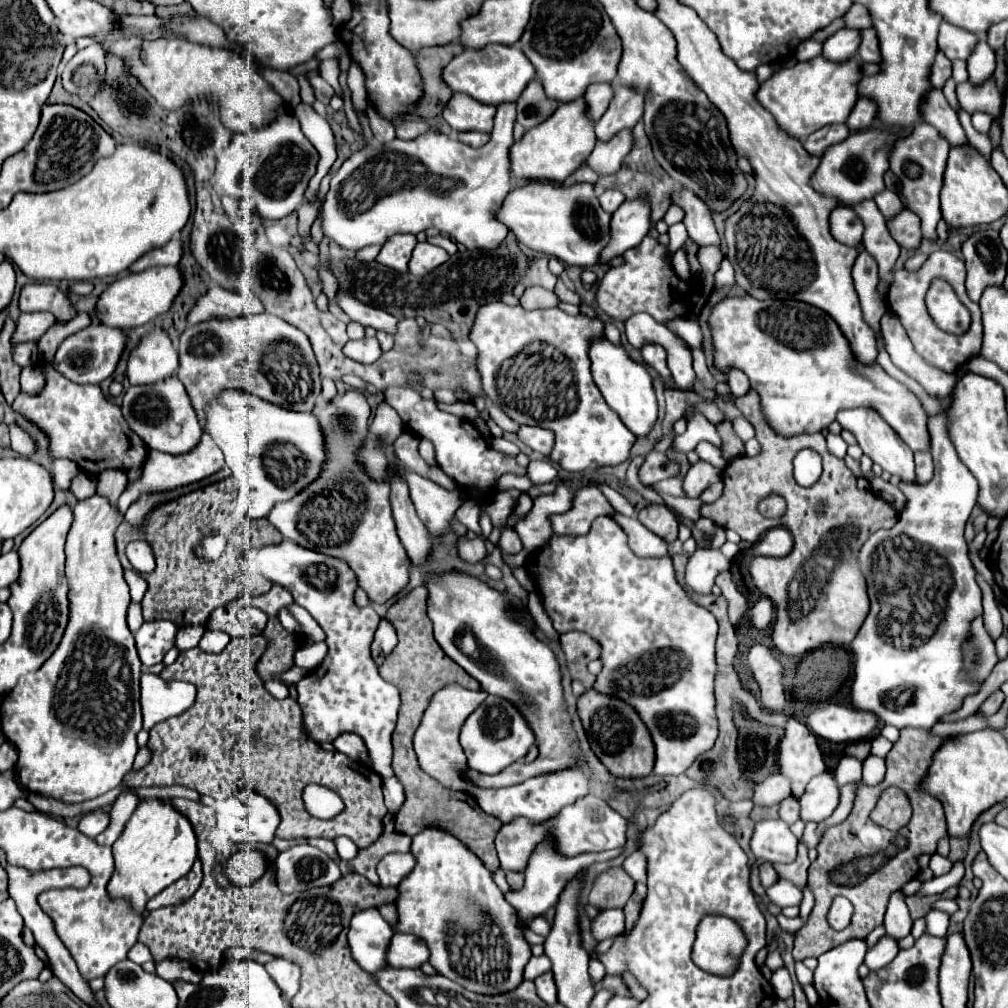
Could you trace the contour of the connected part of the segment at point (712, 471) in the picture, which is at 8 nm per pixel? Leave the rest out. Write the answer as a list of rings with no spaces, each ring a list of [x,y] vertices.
[[[701,460],[701,462],[697,462],[697,464],[693,464],[689,468],[689,472],[687,472],[685,480],[683,480],[685,496],[687,498],[699,498],[701,492],[707,486],[711,486],[711,484],[715,484],[719,480],[721,480],[721,470],[717,470],[715,466]]]

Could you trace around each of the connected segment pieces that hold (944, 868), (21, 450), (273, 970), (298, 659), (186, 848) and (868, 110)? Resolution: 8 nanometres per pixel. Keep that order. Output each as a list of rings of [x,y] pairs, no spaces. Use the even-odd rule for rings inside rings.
[[[933,854],[931,856],[931,862],[929,862],[929,868],[935,872],[935,876],[941,876],[941,874],[947,874],[951,870],[953,862],[949,858],[943,858],[939,854]]]
[[[13,422],[13,424],[9,424],[9,430],[11,430],[11,448],[17,454],[31,456],[37,452],[37,442],[25,428],[21,428],[17,422]]]
[[[275,958],[273,962],[265,964],[265,970],[273,978],[273,982],[281,988],[281,994],[285,996],[285,1000],[291,1000],[297,994],[299,990],[299,966],[297,964],[283,960],[283,958]]]
[[[313,642],[309,646],[303,646],[295,654],[295,664],[301,668],[317,668],[327,656],[327,644],[325,642]]]
[[[143,800],[125,830],[113,844],[115,872],[107,884],[113,900],[129,900],[137,912],[145,912],[149,898],[185,876],[197,858],[197,840],[189,820],[163,800]]]
[[[859,98],[847,118],[847,128],[851,132],[859,132],[859,130],[867,130],[871,126],[871,122],[875,120],[875,112],[877,112],[877,106],[867,100],[867,98]]]

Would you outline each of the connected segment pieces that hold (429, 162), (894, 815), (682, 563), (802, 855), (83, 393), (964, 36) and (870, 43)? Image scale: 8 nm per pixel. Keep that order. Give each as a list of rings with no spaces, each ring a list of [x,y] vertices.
[[[505,102],[497,106],[495,128],[491,140],[481,148],[471,148],[445,134],[421,134],[413,140],[391,140],[387,144],[367,144],[353,152],[337,174],[331,178],[331,188],[325,196],[321,208],[321,230],[323,236],[337,242],[341,248],[359,250],[369,244],[383,244],[393,234],[417,234],[427,228],[437,228],[461,242],[467,248],[497,248],[507,236],[505,224],[495,216],[505,196],[511,190],[509,172],[509,146],[513,144],[513,124],[515,124],[515,102]]]
[[[887,788],[879,796],[871,820],[893,832],[898,832],[902,827],[907,825],[912,816],[911,804],[907,796],[899,788]]]
[[[673,554],[671,558],[673,558],[673,566],[675,566],[675,578],[677,578],[677,582],[681,584],[689,556],[685,556],[685,554]]]
[[[799,844],[799,852],[795,862],[781,866],[781,864],[773,864],[777,872],[781,872],[781,878],[789,878],[793,884],[797,884],[797,888],[805,888],[807,884],[807,866],[809,866],[809,858],[807,858],[807,848],[803,844]]]
[[[47,364],[47,384],[43,392],[37,396],[19,394],[13,402],[13,410],[27,416],[49,434],[53,458],[61,456],[77,464],[89,462],[89,466],[79,468],[91,476],[97,476],[105,468],[129,470],[133,466],[143,466],[145,462],[147,446],[129,430],[119,406],[107,400],[98,385],[81,385],[65,380],[65,376],[55,372],[51,364]]]
[[[947,22],[941,24],[939,28],[939,50],[949,58],[949,60],[969,60],[973,48],[977,46],[979,36],[973,32],[965,32],[963,28],[951,26]]]
[[[865,28],[861,30],[861,46],[857,50],[859,58],[863,62],[879,62],[881,60],[881,54],[879,54],[879,40],[877,40],[877,34],[873,28]]]

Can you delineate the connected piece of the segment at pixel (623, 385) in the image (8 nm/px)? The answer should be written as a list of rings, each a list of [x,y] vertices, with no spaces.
[[[605,338],[595,340],[591,344],[589,358],[591,358],[593,380],[595,380],[597,388],[601,390],[603,398],[607,400],[607,404],[611,406],[611,410],[615,410],[619,414],[619,418],[623,420],[623,424],[639,438],[649,434],[657,422],[657,398],[655,398],[655,390],[653,390],[647,368],[641,364],[635,364],[627,356],[623,346],[613,346]]]

